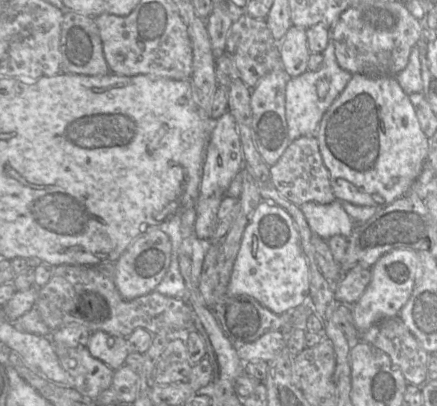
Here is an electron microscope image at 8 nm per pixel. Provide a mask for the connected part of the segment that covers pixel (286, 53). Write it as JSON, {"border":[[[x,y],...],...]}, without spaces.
{"border":[[[292,25],[280,41],[282,67],[292,78],[308,71],[308,60],[311,52],[308,48],[306,30]]]}

